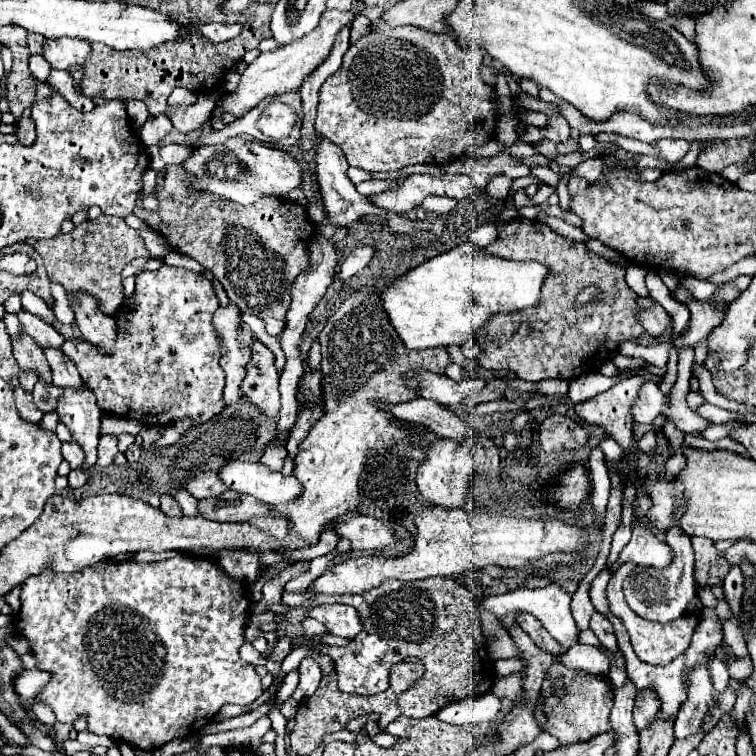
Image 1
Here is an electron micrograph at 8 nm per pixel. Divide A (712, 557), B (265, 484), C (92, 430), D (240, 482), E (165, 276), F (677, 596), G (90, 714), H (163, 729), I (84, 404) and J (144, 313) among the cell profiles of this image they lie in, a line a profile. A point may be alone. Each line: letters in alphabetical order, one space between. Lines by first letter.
A
B D
C I
E J
F
G H

